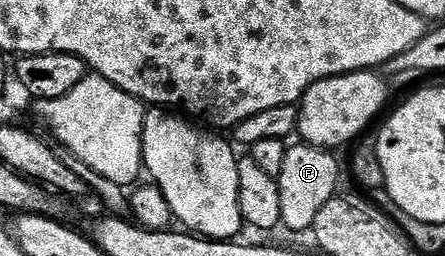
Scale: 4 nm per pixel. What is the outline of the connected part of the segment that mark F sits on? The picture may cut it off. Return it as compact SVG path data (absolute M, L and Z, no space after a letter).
M298 142L298 145L287 147L286 157L284 158L284 170L276 179L280 186L280 214L282 224L292 230L304 230L314 227L316 214L320 214L320 209L330 200L335 199L338 188L338 160L333 151L325 148L313 148L311 144Z

